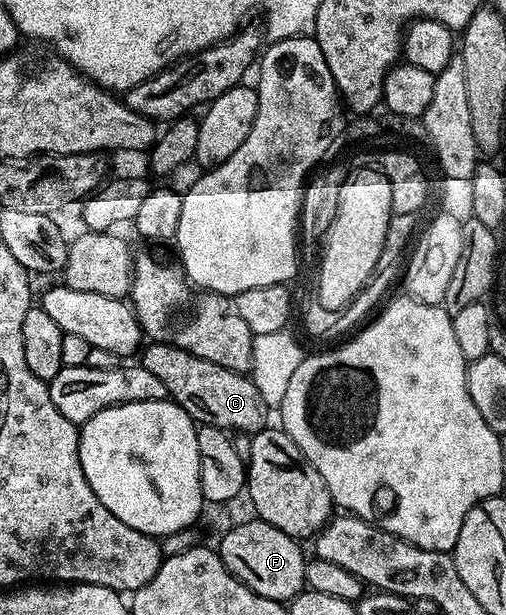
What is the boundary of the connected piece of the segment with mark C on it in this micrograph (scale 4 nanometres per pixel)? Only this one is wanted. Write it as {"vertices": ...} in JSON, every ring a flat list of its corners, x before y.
{"vertices":[[150,342,148,346,140,352,139,366,159,377,166,396,181,406,193,420,204,420,206,424,230,433,254,433,266,426,267,408,252,378,223,365,203,361,203,357,195,357,170,343]]}

